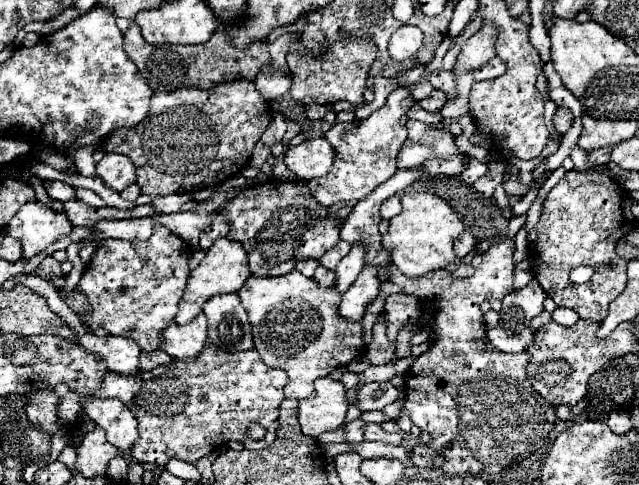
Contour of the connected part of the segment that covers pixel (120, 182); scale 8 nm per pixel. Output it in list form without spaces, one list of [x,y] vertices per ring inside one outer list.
[[[104,153],[102,161],[96,167],[98,177],[114,191],[122,191],[124,187],[136,183],[136,165],[130,157],[120,153]]]

